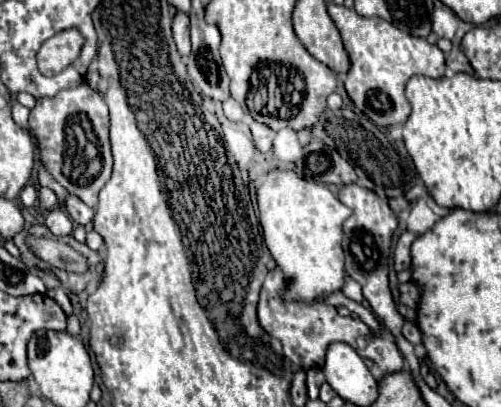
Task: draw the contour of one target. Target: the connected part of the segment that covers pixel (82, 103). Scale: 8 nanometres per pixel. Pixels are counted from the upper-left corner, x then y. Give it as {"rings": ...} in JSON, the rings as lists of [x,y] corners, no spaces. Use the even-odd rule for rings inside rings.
{"rings":[[[86,82],[78,84],[76,88],[68,88],[68,90],[60,90],[54,98],[38,98],[36,100],[36,106],[32,108],[30,112],[30,130],[34,134],[34,140],[36,140],[36,146],[38,146],[38,160],[40,164],[44,166],[44,170],[56,180],[60,182],[72,196],[80,198],[82,202],[86,202],[88,206],[96,208],[98,204],[98,192],[102,190],[102,186],[110,180],[110,174],[112,174],[112,152],[110,152],[110,138],[108,138],[108,130],[110,130],[110,122],[108,122],[108,106],[104,102],[104,98],[92,90]],[[80,112],[86,112],[88,118],[92,122],[96,122],[96,134],[98,134],[98,140],[102,144],[102,154],[104,154],[104,162],[102,162],[102,172],[100,172],[100,184],[98,188],[80,188],[76,184],[72,184],[64,174],[62,174],[62,164],[64,164],[64,152],[66,152],[66,122],[68,122],[68,114],[80,114]]]}

